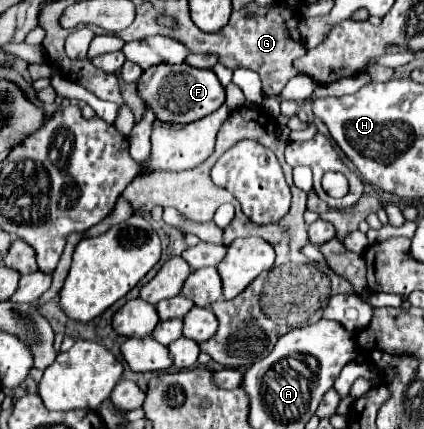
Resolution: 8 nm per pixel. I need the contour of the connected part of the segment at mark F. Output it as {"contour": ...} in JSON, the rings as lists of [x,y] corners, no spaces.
{"contour":[[[188,63],[154,65],[140,75],[140,79],[136,81],[136,87],[138,87],[140,99],[152,109],[156,119],[164,123],[186,125],[186,123],[198,121],[210,115],[212,111],[216,111],[226,99],[226,91],[212,69],[196,69],[196,67],[190,67]]]}

